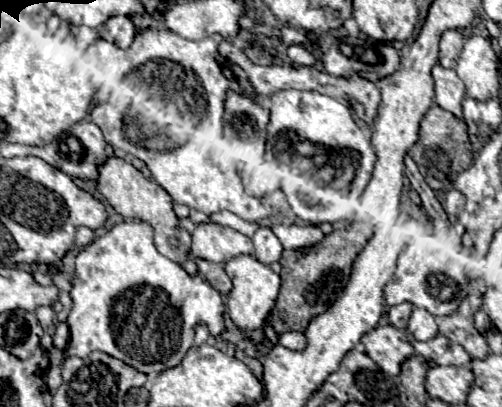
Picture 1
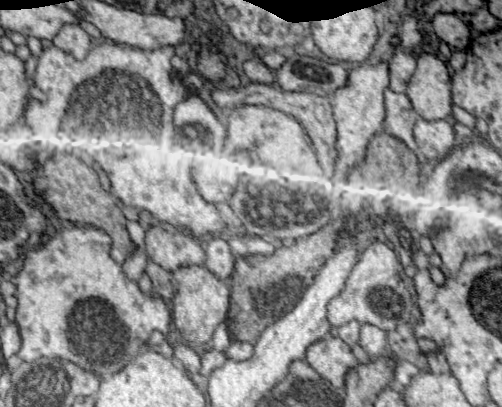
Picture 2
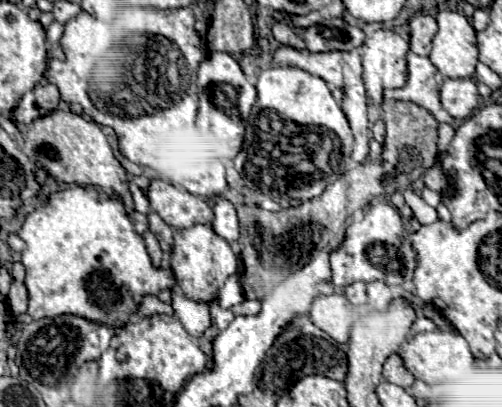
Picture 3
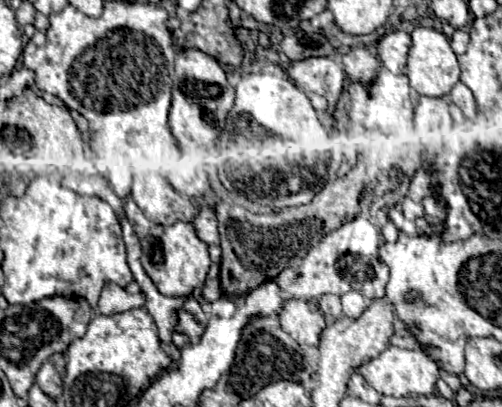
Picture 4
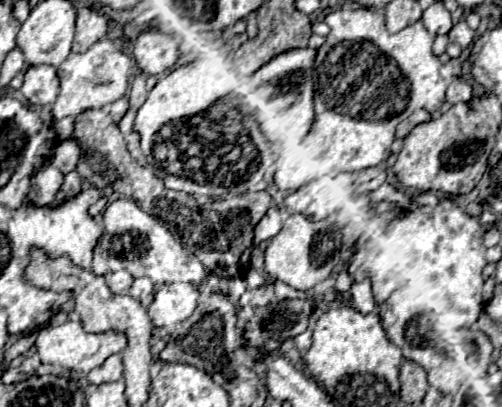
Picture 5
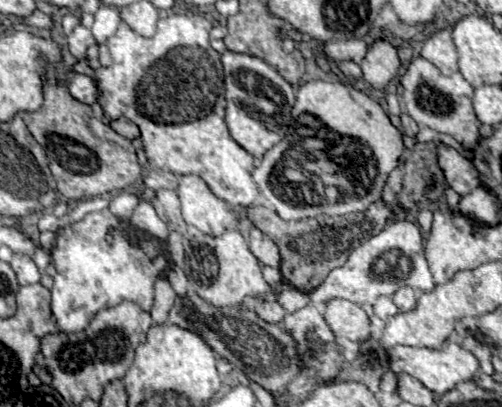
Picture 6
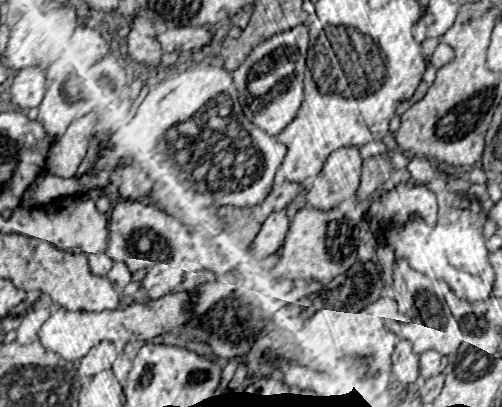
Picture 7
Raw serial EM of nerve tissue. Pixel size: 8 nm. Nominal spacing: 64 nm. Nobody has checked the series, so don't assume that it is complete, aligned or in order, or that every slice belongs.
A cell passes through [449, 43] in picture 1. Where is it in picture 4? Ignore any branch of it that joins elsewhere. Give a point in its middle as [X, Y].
[392, 50]

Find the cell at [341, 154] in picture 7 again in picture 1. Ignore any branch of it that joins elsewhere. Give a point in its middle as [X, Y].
[210, 242]

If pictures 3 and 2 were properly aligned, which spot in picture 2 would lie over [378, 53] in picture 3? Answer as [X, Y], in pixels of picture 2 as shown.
[353, 91]

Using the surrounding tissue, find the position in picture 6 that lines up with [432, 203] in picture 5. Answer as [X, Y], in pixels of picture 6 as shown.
[105, 207]

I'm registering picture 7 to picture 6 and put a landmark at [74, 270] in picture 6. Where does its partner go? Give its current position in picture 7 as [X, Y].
[466, 237]

